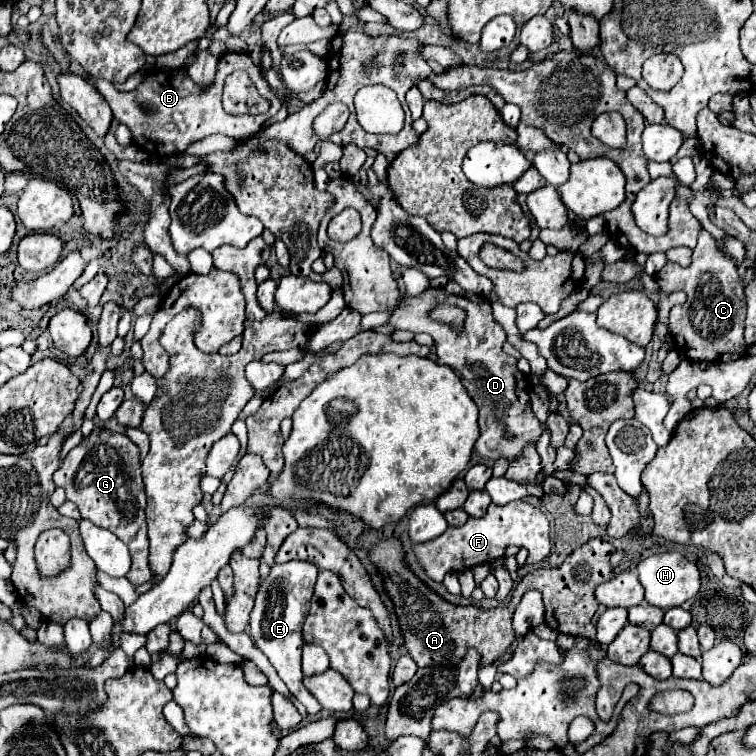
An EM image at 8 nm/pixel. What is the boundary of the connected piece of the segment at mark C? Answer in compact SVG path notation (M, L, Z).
M708 231L700 233L698 245L692 253L692 265L680 267L676 263L668 263L654 277L662 293L684 291L686 301L670 309L668 327L674 337L676 351L686 359L694 361L734 361L746 355L744 343L744 317L746 317L746 297L744 285L740 283L740 275L736 265L716 249L716 241Z

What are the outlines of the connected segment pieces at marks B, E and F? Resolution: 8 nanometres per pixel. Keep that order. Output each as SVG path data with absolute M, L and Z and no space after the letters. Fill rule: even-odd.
M230 51L224 53L218 59L216 79L206 89L200 89L200 85L196 85L190 79L190 75L182 69L174 69L174 71L152 69L150 73L146 73L142 85L138 85L130 93L118 91L110 81L104 81L104 79L96 79L94 85L108 101L108 105L114 113L114 119L118 123L124 123L130 129L134 143L140 145L142 149L146 149L148 155L162 155L162 157L182 153L182 151L186 151L188 145L192 145L208 135L214 135L214 133L222 133L232 139L248 139L254 133L258 133L260 127L270 117L274 117L282 107L278 97L270 91L270 85L264 79L262 71L252 63L248 53L230 53ZM236 69L246 69L250 73L252 81L256 81L256 89L260 91L260 95L270 101L270 109L264 115L230 115L222 109L224 79L230 73L234 73Z
M306 561L272 565L268 577L260 583L260 589L256 593L256 603L250 613L250 637L254 645L268 657L268 661L272 663L280 679L286 683L290 693L306 707L308 715L316 715L322 711L322 705L302 685L302 669L300 669L300 653L304 647L302 623L310 609L316 575L318 575L318 567Z
M512 501L502 507L492 503L484 517L480 517L480 519L470 517L462 527L448 527L438 539L420 543L420 545L412 545L412 551L418 559L418 563L422 565L422 569L426 571L426 575L432 581L442 583L446 573L460 573L460 571L472 569L476 565L482 565L482 563L492 563L494 559L504 555L504 549L508 545L526 547L528 565L544 561L550 553L550 523L548 523L546 515L538 507L534 507L526 501Z

